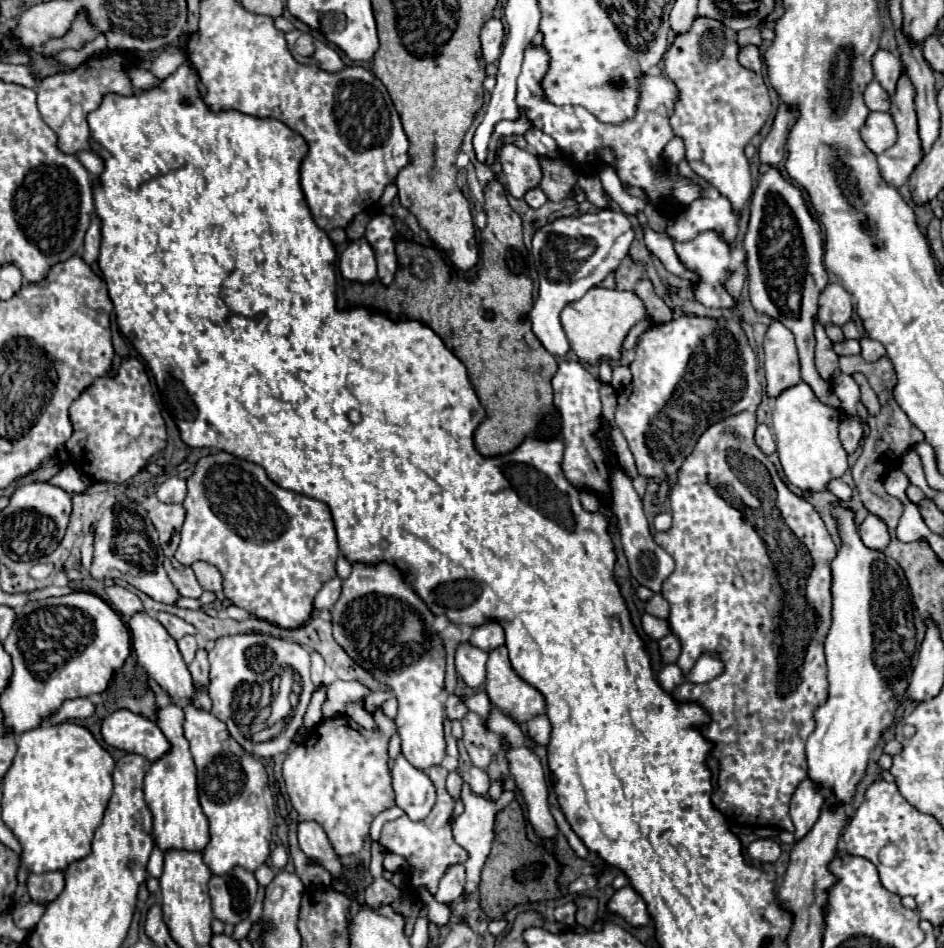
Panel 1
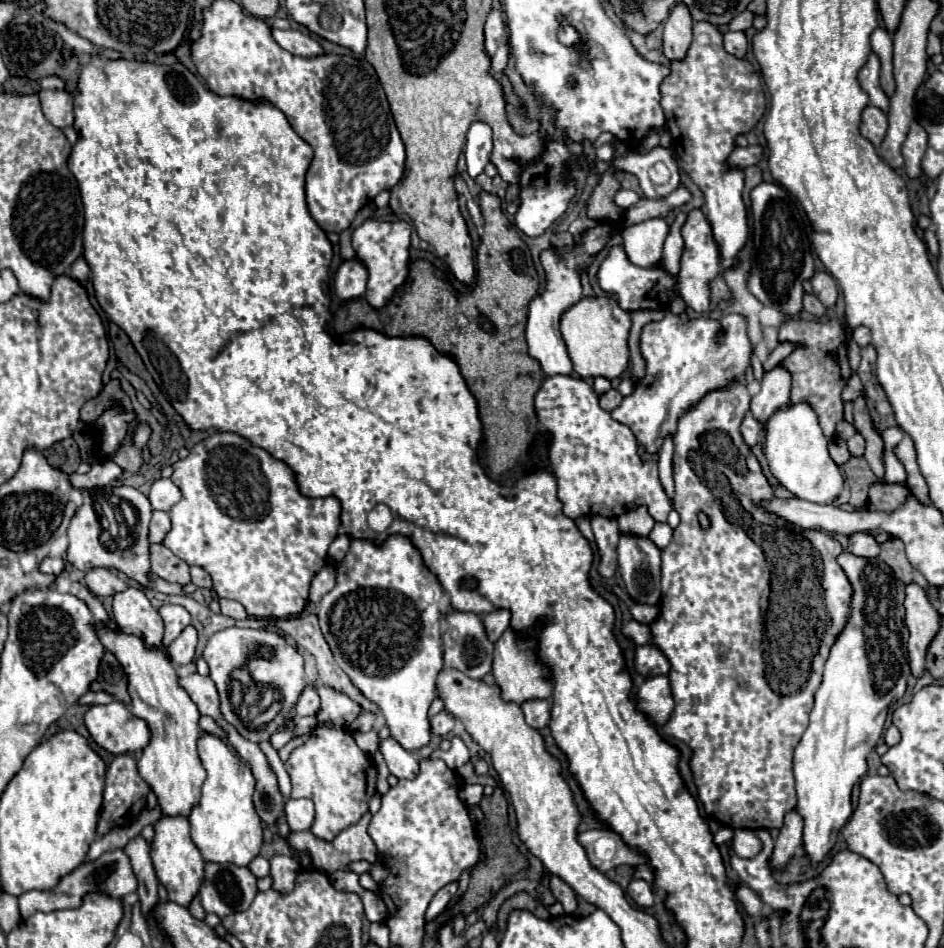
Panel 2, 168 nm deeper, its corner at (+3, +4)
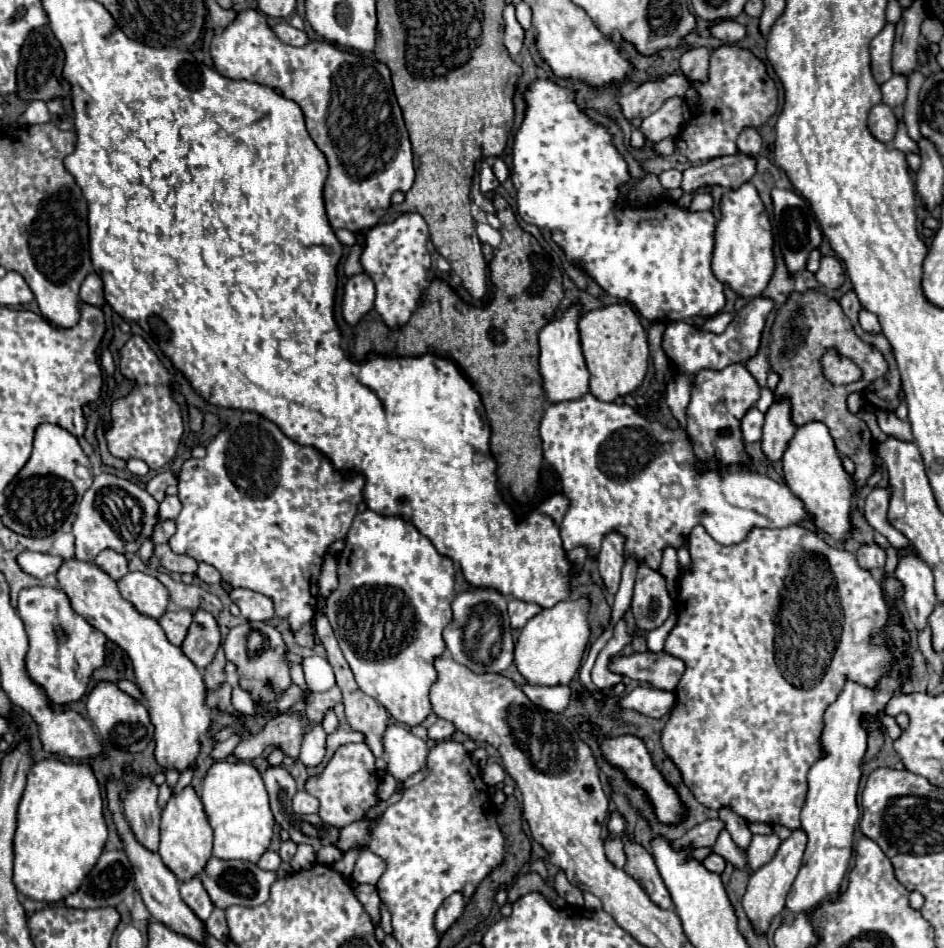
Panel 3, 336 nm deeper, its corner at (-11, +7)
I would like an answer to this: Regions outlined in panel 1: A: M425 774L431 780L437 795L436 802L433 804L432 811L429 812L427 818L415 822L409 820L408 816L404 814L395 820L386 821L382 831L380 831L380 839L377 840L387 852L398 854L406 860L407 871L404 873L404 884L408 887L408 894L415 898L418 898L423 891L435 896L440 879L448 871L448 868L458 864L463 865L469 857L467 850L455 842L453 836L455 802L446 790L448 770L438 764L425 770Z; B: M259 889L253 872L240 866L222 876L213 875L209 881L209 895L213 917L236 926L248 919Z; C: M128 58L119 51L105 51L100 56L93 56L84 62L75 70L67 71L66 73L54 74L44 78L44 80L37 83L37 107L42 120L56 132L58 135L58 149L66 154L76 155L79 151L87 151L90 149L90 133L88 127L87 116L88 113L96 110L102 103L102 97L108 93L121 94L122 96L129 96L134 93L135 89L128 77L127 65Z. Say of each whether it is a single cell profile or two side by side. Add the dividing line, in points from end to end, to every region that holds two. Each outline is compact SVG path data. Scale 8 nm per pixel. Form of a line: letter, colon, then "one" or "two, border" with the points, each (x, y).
A: one
B: one
C: one

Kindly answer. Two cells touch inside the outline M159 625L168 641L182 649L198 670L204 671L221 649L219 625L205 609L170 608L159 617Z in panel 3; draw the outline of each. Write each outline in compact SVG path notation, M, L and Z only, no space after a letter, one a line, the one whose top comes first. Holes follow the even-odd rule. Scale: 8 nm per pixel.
M170 608L159 617L158 623L167 636L168 641L176 647L181 647L187 635L188 626L191 626L192 610Z
M205 609L192 610L191 626L188 626L180 649L198 670L204 671L213 662L222 642L223 638L214 615Z

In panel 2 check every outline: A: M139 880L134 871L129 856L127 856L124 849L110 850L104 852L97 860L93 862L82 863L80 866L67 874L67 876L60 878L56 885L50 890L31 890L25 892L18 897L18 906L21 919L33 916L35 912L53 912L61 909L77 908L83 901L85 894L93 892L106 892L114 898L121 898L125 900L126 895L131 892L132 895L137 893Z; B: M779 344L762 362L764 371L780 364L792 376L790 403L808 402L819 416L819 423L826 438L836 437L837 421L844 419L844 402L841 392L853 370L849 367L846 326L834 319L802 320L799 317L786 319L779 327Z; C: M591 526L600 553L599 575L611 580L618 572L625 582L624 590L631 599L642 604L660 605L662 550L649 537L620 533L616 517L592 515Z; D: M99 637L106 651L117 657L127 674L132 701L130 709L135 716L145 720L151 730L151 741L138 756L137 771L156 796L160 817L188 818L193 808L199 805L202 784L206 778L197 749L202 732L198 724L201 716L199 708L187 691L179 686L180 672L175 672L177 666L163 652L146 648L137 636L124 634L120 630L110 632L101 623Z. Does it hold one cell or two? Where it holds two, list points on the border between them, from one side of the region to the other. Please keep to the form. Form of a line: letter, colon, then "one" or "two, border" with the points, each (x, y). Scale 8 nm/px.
A: one
B: two, border (779, 341), (798, 341), (801, 345), (793, 349), (778, 363)
C: two, border (620, 533), (616, 546), (617, 571)
D: one

